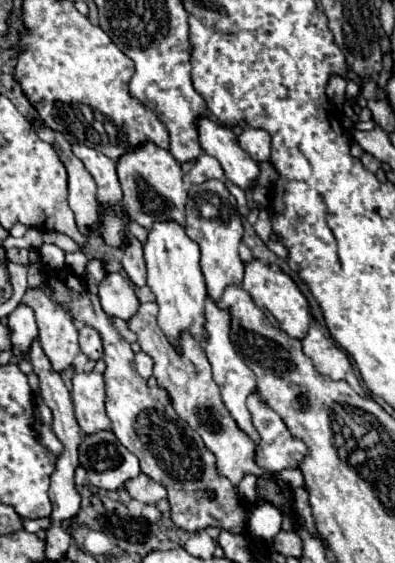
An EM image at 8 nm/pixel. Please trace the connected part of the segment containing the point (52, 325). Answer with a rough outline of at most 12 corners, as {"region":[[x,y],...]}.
{"region":[[27,289],[39,341],[53,369],[71,367],[77,329],[45,289]]}

